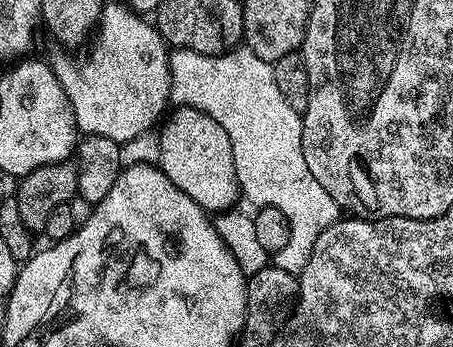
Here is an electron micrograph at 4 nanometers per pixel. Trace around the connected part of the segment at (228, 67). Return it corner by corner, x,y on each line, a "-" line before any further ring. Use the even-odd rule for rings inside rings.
181,48
171,52
171,100
176,105
196,108
209,114
209,118
216,120
225,130
225,134
229,134
240,193
245,200
247,196
248,202
255,204
256,209
281,210
291,227
291,237
287,245
273,253
274,267
298,274
306,260
304,253
307,253
308,245
317,242
320,234
340,219
341,209
337,202
333,202
329,190
325,190
325,186
321,186
321,182
313,178
309,166
305,166
305,154
301,146
303,121
300,113
295,112
293,106
285,102
285,98
281,98
281,90
277,90
274,67
257,58
257,54
246,50
232,50
222,56
206,56

